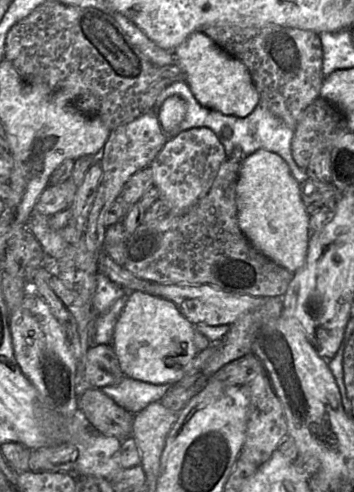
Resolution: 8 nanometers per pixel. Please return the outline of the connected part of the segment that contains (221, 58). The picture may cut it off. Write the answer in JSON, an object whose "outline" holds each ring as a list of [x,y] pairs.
{"outline":[[[202,31],[191,34],[174,50],[173,56],[184,72],[185,82],[203,107],[244,118],[260,103],[259,92],[247,67]]]}

